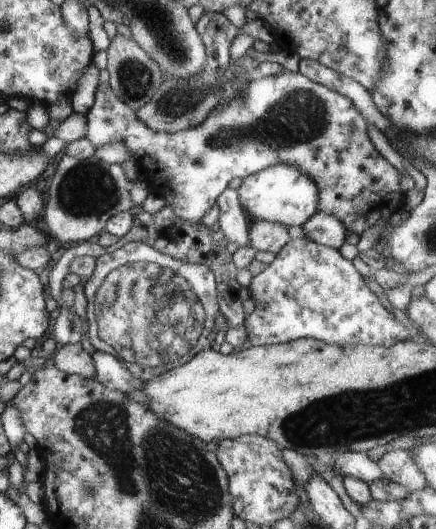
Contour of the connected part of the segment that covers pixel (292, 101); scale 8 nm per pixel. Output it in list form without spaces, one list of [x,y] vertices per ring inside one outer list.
[[[289,72],[259,77],[248,82],[244,89],[225,105],[211,109],[210,115],[202,125],[179,132],[154,131],[146,123],[136,117],[136,110],[128,107],[107,84],[100,84],[96,91],[93,104],[85,113],[88,121],[86,139],[94,147],[102,147],[106,143],[122,143],[132,160],[137,161],[142,177],[147,181],[150,192],[158,194],[166,200],[172,211],[186,223],[198,223],[208,213],[208,209],[216,204],[218,196],[228,187],[234,177],[244,179],[258,173],[276,163],[288,163],[308,173],[318,187],[317,212],[334,215],[342,221],[349,234],[355,233],[362,237],[370,227],[381,224],[382,233],[372,249],[382,255],[385,268],[394,273],[410,273],[402,263],[390,257],[390,233],[394,229],[397,217],[404,212],[404,196],[400,187],[398,170],[390,164],[374,148],[368,137],[364,116],[354,103],[323,85],[310,81],[300,72]]]

